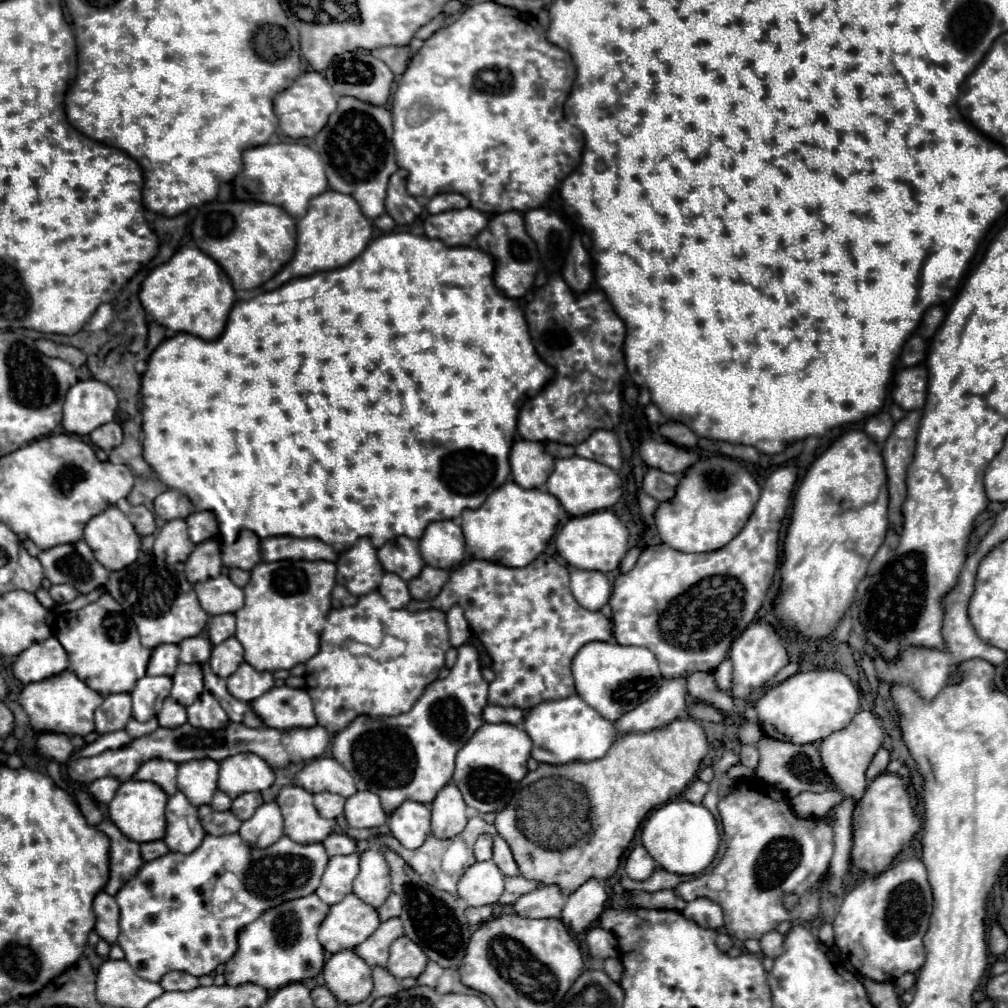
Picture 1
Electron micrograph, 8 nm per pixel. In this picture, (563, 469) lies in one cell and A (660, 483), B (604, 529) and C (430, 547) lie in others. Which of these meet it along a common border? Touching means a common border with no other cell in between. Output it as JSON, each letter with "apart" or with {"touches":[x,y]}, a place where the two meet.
{"A":"apart","B":{"touches":[591,512]},"C":"apart"}

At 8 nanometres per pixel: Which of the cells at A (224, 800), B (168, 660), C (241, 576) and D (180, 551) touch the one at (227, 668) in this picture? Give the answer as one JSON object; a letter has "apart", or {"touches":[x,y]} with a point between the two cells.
{"A":"apart","B":"apart","C":"apart","D":"apart"}

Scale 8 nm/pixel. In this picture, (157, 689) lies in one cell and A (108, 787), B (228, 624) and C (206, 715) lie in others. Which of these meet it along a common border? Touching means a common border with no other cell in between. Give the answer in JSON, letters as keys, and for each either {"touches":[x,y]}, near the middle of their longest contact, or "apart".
{"A":"apart","B":"apart","C":"apart"}

